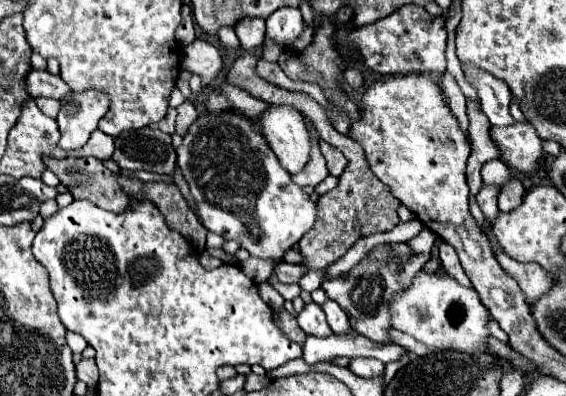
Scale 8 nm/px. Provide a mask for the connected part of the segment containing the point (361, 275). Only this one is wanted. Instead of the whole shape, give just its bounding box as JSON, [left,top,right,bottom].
[322,230,436,342]

